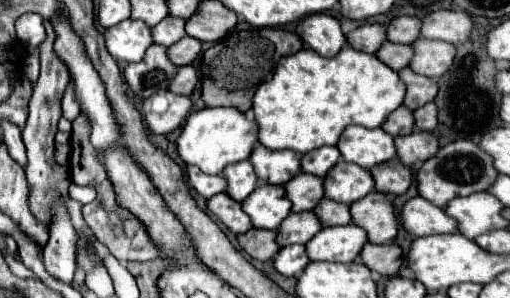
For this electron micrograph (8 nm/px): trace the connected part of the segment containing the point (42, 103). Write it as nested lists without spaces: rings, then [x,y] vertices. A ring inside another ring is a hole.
[[[46,21],[46,41],[40,45],[40,77],[38,81],[34,83],[34,91],[32,91],[32,97],[30,97],[30,115],[28,115],[28,121],[22,129],[22,141],[26,145],[26,157],[28,157],[28,163],[24,167],[26,171],[26,181],[28,181],[28,187],[30,187],[30,197],[28,197],[28,207],[32,211],[32,215],[36,215],[36,219],[40,223],[48,223],[50,225],[50,219],[52,219],[52,207],[50,203],[54,199],[66,199],[66,209],[70,211],[70,219],[74,223],[74,227],[78,231],[86,231],[88,225],[86,221],[82,219],[82,205],[78,201],[72,201],[68,197],[68,185],[72,183],[70,179],[70,169],[68,167],[62,167],[62,165],[56,165],[52,163],[52,155],[54,155],[54,135],[56,135],[56,125],[58,125],[58,119],[62,117],[62,97],[64,97],[64,91],[70,83],[70,73],[66,69],[66,65],[62,63],[62,59],[58,59],[58,55],[54,53],[52,45],[54,45],[54,29],[52,25]]]

